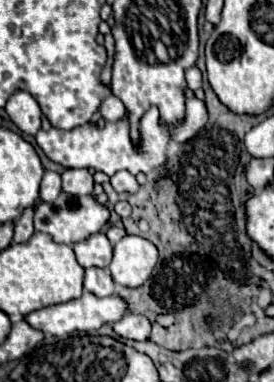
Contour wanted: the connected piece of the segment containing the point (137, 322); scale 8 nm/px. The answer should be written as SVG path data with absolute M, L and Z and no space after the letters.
M123 314L123 318L113 322L111 326L121 338L127 338L127 340L147 340L151 332L149 320L137 314Z

